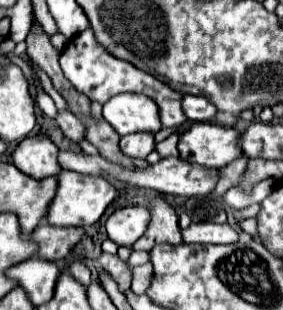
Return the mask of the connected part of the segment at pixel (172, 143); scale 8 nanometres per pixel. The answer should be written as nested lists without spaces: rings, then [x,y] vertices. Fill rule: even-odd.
[[[174,133],[164,141],[157,143],[156,150],[163,158],[167,158],[170,156],[179,156],[179,152],[177,149],[178,140],[179,140],[179,135]]]

